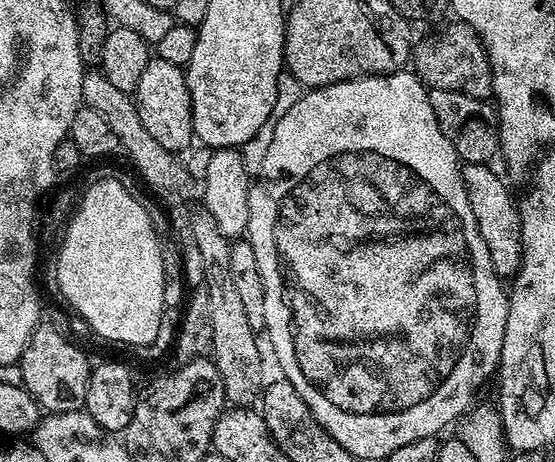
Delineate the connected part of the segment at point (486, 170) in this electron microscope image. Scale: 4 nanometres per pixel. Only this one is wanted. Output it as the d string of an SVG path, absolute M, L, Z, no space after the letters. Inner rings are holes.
M464 164L464 185L470 198L470 210L474 210L474 222L478 222L478 234L490 250L490 262L502 278L515 277L522 262L522 230L517 201L512 200L512 192L504 185L504 180L488 164Z

